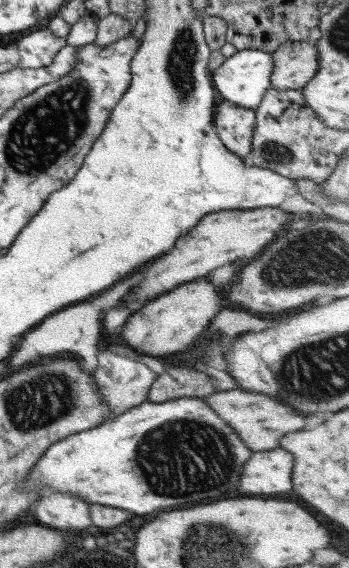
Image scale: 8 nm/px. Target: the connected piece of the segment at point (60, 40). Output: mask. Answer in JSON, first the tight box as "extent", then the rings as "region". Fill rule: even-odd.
{"extent":[17,28,67,68],"region":[[[48,28],[24,35],[17,43],[19,68],[43,68],[49,66],[55,55],[67,45],[66,37],[57,36]]]}

